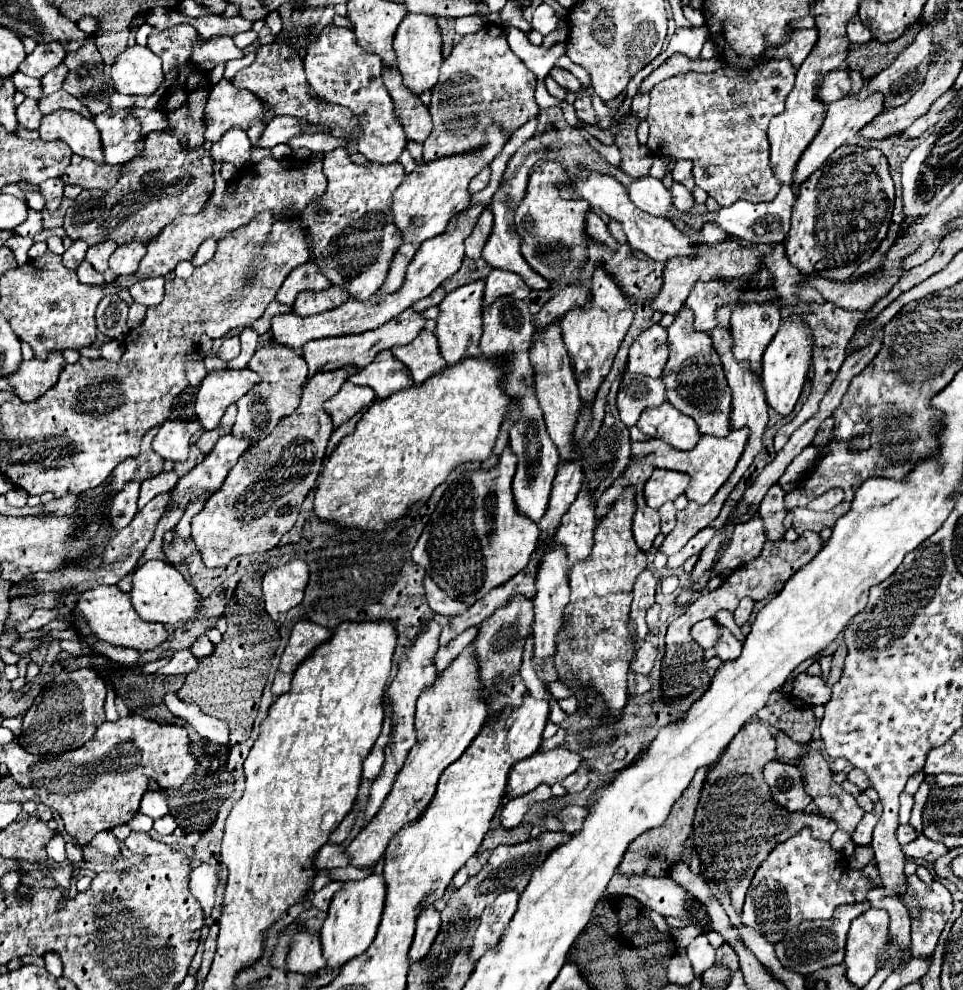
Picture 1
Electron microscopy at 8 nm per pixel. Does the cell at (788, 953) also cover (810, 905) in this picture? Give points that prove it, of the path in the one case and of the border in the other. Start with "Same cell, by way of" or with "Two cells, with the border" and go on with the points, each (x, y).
Two cells, with the border (774, 946), (783, 939), (789, 929), (800, 925), (806, 920), (830, 919), (833, 916), (834, 910), (839, 905), (854, 903), (856, 900)

